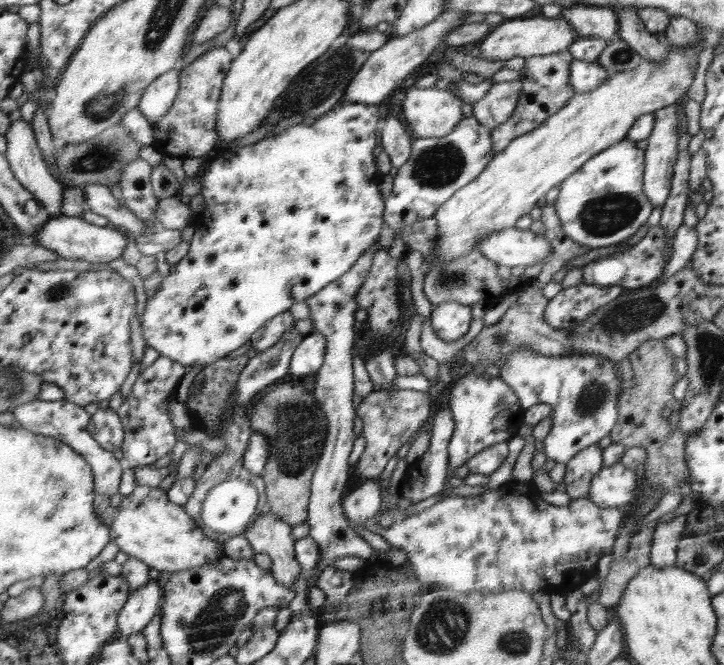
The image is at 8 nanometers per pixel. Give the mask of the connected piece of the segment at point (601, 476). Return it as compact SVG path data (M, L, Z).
M621 462L612 466L603 466L599 474L594 475L588 499L599 508L628 509L636 490L636 478L632 470L626 470Z

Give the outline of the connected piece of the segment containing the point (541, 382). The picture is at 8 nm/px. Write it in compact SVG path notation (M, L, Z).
M524 346L512 352L500 368L501 380L512 388L522 410L538 404L552 406L553 428L543 441L547 460L554 460L556 464L568 463L586 447L599 444L618 424L618 401L624 389L621 378L616 376L616 363L589 355L546 357L530 352L530 348Z

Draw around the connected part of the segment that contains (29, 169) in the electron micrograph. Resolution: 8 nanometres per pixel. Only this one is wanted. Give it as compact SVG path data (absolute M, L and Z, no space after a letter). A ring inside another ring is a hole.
M24 118L14 121L10 131L8 131L7 138L10 144L7 156L18 180L35 194L38 202L48 207L48 210L52 213L52 218L62 217L64 215L66 188L53 176L53 172L50 170L50 166L48 166L48 161L46 161L46 153L44 153L44 149L40 147L38 142L33 123L26 121Z

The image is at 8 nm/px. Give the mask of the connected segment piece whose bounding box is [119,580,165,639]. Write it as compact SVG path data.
M152 580L144 588L140 588L136 594L132 594L129 602L119 618L121 626L121 638L129 638L143 632L163 606L165 590L158 580Z

